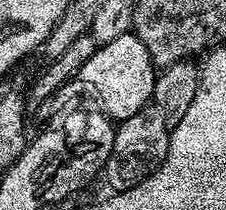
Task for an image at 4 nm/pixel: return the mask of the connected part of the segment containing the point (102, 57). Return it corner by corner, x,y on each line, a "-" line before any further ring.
130,32
115,36
115,40
110,42
100,43
94,55
83,64
79,78
97,93
97,98
101,101
100,109
108,114
110,119
124,120
150,105
158,71
147,48
143,48
143,40
139,40
136,34

